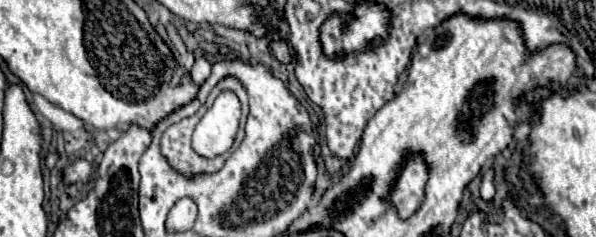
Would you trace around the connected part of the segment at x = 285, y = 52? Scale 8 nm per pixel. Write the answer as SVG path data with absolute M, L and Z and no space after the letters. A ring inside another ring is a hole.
M278 37L278 39L270 41L270 43L268 43L268 49L270 49L270 53L272 53L280 63L284 63L284 65L292 63L290 49L288 49L288 45L286 45L286 41L284 41L282 37Z

